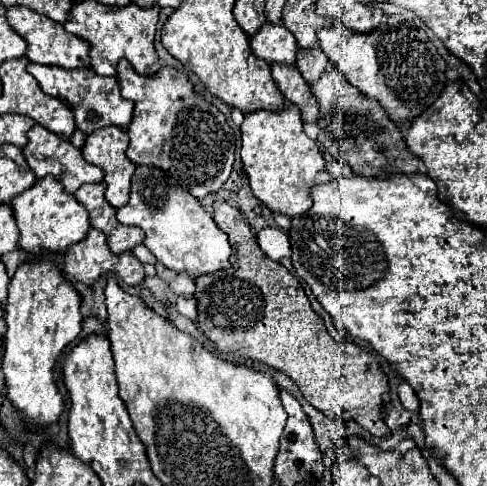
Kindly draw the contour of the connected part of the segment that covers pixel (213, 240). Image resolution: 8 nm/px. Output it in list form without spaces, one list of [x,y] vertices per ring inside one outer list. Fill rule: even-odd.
[[[137,166],[131,178],[129,202],[117,210],[117,220],[125,226],[139,226],[145,232],[143,244],[165,268],[177,274],[189,274],[191,278],[197,278],[225,270],[231,264],[231,246],[227,234],[217,228],[197,198],[185,192],[159,168]]]

